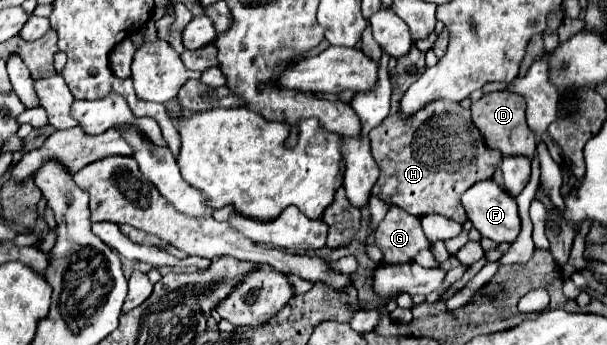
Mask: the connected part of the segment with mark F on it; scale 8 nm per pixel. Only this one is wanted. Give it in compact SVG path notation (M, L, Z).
M493 178L475 182L465 194L461 196L461 204L467 212L467 218L473 222L473 226L481 232L481 236L491 238L495 244L501 242L513 242L521 230L519 214L517 214L517 202L501 188L495 184Z

